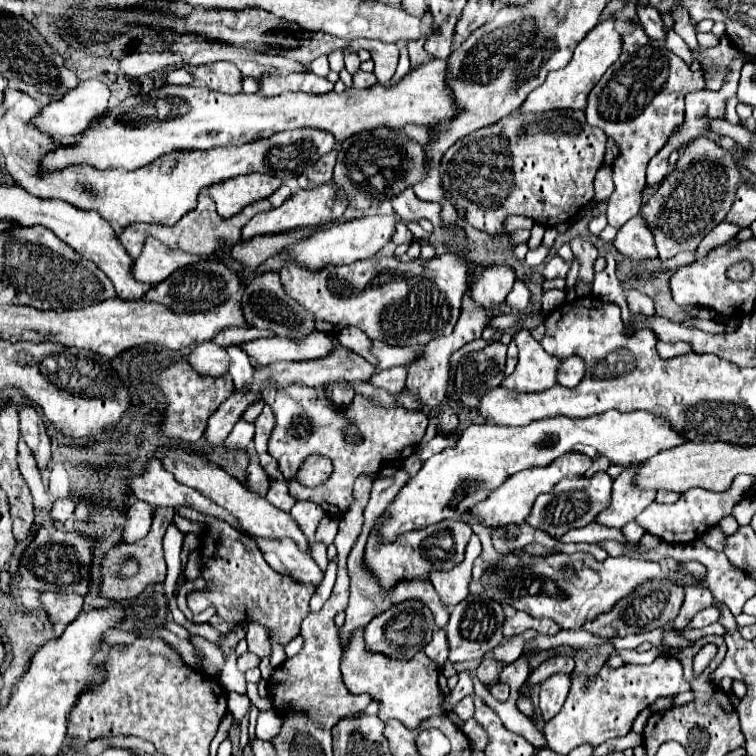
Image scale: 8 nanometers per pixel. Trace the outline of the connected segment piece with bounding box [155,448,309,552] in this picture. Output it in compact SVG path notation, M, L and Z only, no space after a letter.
M159 448L157 452L157 458L163 462L163 466L181 482L181 484L187 484L195 490L199 490L203 496L215 500L215 504L223 506L225 510L229 510L235 518L239 518L241 522L241 528L249 534L255 534L255 536L263 536L263 538L293 538L297 542L297 546L307 552L309 546L307 546L307 538L305 534L301 532L299 524L283 510L275 508L271 502L267 502L265 498L261 496L255 496L251 494L237 478L229 476L227 472L223 472L221 468L217 466L211 466L207 464L203 458L199 458L195 452L189 452L189 450L183 450L183 448L177 448L177 450L163 450Z

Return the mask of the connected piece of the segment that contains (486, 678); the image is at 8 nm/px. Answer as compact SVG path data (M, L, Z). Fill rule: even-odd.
M483 658L481 666L477 668L477 678L479 678L483 684L497 684L501 670L503 670L503 664L495 662L493 658Z

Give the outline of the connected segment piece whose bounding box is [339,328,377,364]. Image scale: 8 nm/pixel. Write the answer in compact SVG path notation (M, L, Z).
M343 328L343 330L339 332L339 342L345 344L347 348L355 348L357 354L361 354L365 360L377 364L377 362L371 358L371 354L369 354L371 340L369 340L359 328Z

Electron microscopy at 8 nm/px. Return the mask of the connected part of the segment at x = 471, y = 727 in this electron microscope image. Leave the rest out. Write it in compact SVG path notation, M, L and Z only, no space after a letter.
M467 720L467 722L465 722L463 734L469 738L473 750L483 750L483 748L487 746L487 736L485 736L485 732L483 732L473 720Z

